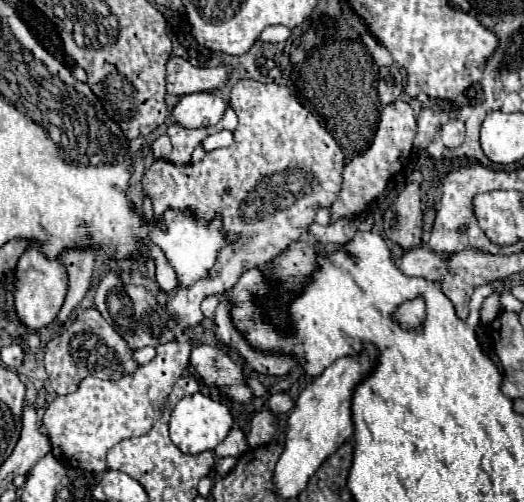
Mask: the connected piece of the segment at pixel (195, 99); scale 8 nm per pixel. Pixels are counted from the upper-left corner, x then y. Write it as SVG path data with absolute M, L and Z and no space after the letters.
M200 92L182 96L174 108L174 120L184 128L214 126L228 104L214 92Z

